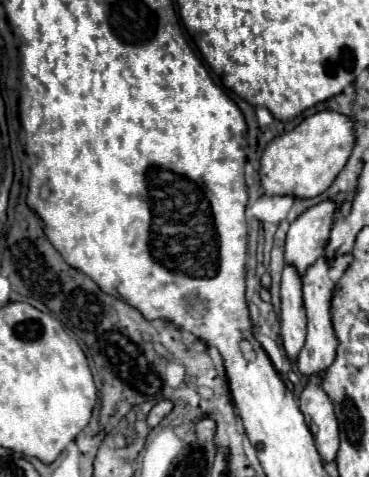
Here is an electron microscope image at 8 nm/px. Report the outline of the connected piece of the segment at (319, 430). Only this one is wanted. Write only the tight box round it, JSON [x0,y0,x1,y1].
[300,371,338,461]

